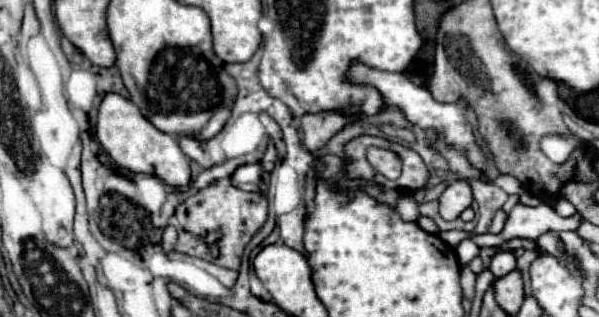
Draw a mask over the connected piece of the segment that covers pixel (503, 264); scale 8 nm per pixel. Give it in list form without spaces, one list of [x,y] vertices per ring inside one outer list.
[[[499,252],[493,256],[491,264],[489,264],[489,270],[495,278],[503,278],[505,274],[509,274],[511,270],[515,270],[515,256],[511,252]]]

